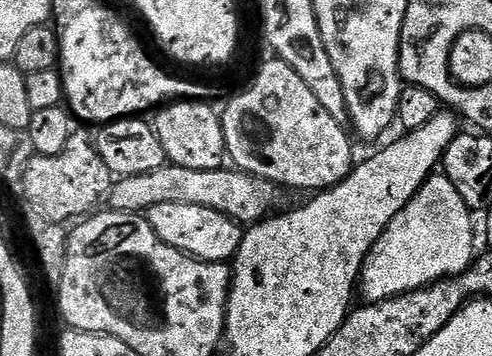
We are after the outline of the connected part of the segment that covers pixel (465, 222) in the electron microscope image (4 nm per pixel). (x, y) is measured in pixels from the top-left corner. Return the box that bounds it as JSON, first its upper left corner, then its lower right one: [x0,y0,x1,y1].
[361,174,476,302]

